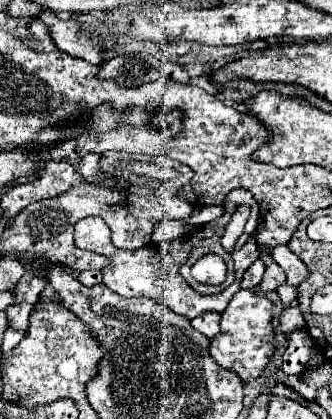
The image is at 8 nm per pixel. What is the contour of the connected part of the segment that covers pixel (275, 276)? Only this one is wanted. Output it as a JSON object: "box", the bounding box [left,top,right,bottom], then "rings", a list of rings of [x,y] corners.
{"box":[257,250,285,292],"rings":[[[261,250],[261,260],[265,262],[267,268],[265,268],[265,276],[263,276],[261,284],[257,286],[257,290],[263,290],[263,292],[275,290],[279,284],[285,282],[285,272],[273,262],[273,258],[265,250]]]}

